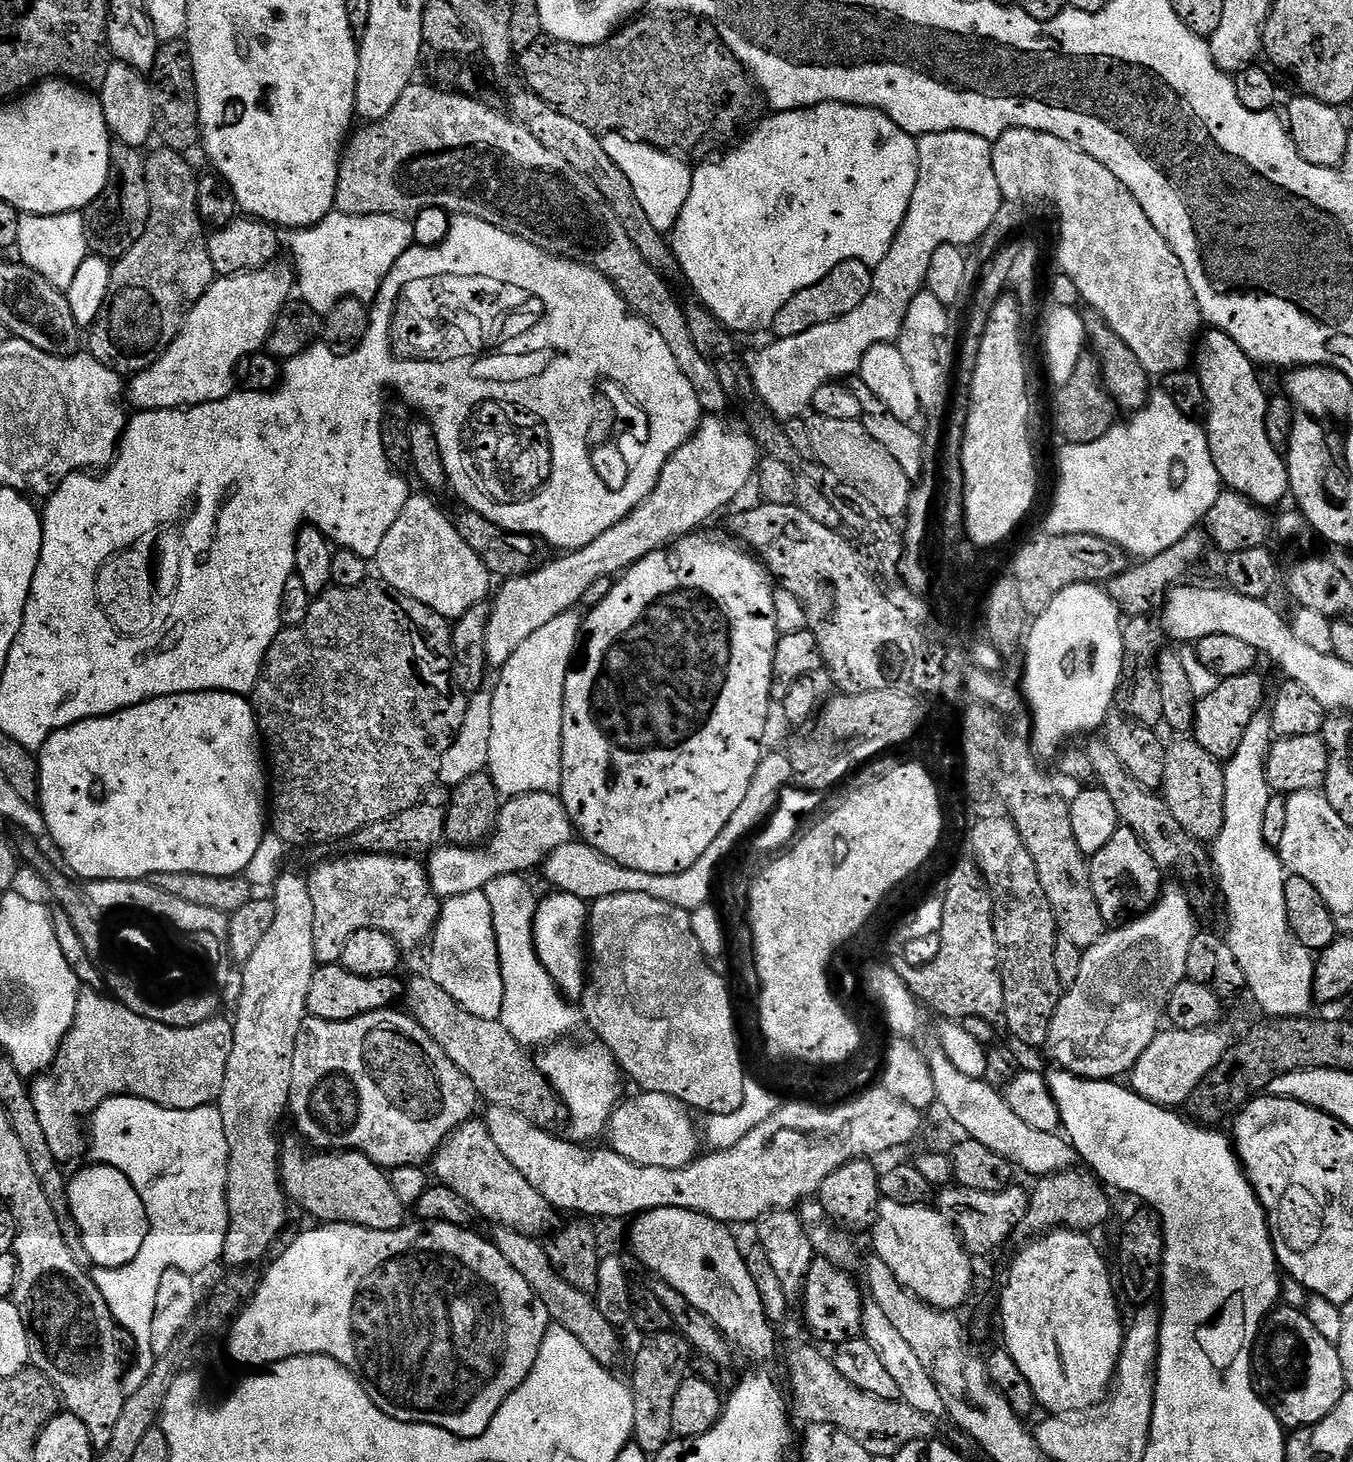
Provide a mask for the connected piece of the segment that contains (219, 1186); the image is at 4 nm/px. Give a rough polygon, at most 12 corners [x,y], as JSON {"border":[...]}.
{"border":[[115,1096],[92,1160],[138,1190],[138,1258],[92,1277],[138,1344],[125,1397],[156,1365],[167,1270],[223,1259],[228,1143],[219,1107]]}

